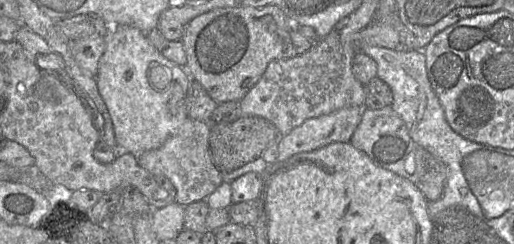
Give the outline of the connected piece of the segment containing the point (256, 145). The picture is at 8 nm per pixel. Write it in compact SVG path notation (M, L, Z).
M241 116L230 123L211 124L209 151L212 162L221 173L228 173L254 161L274 142L280 139L276 126L258 116Z

